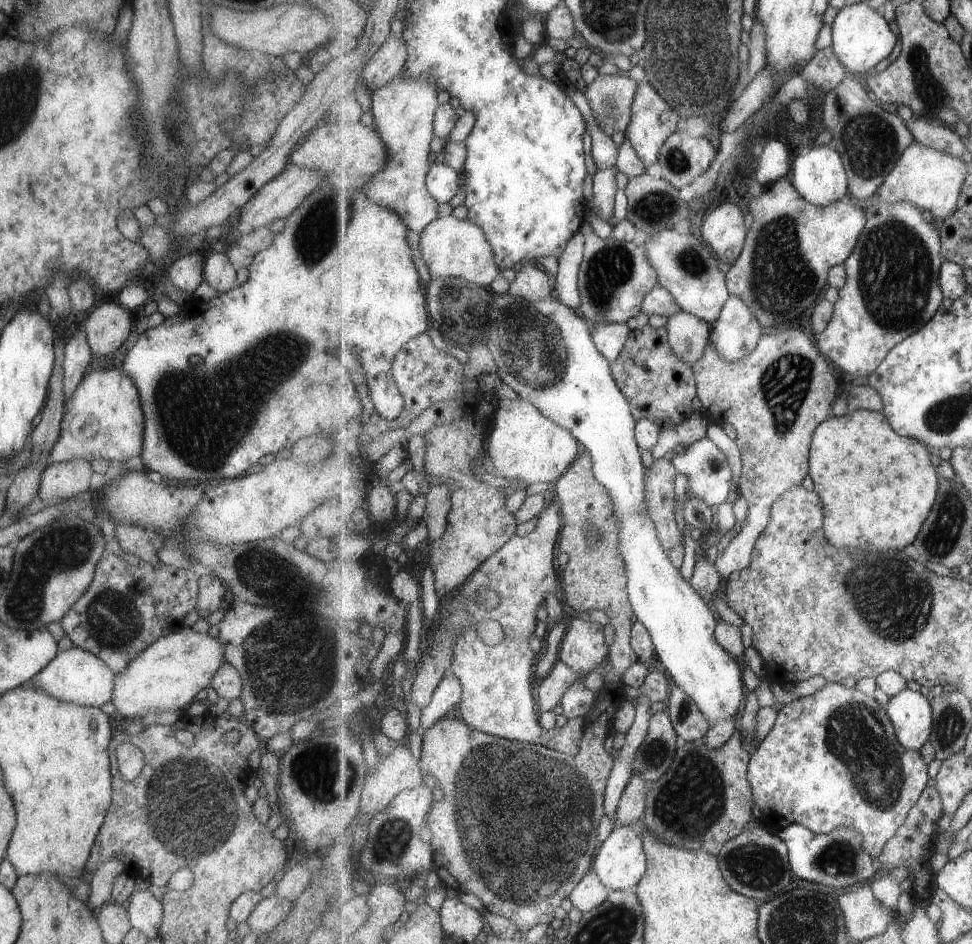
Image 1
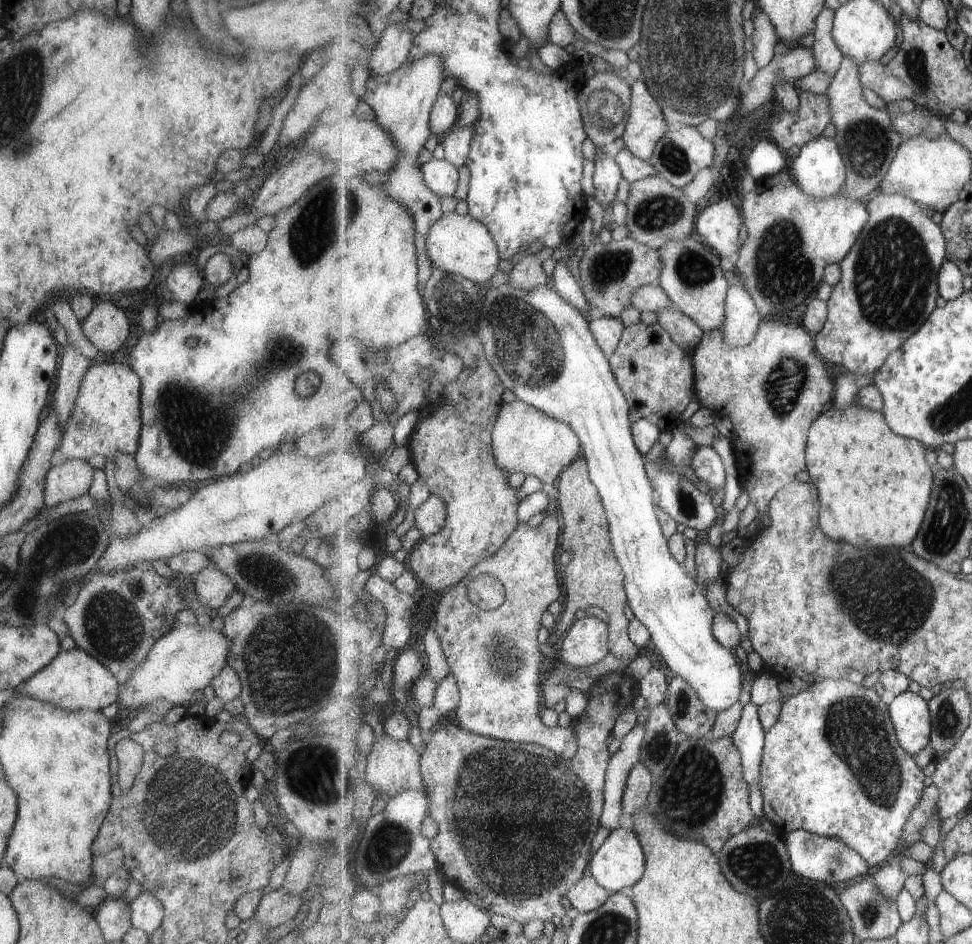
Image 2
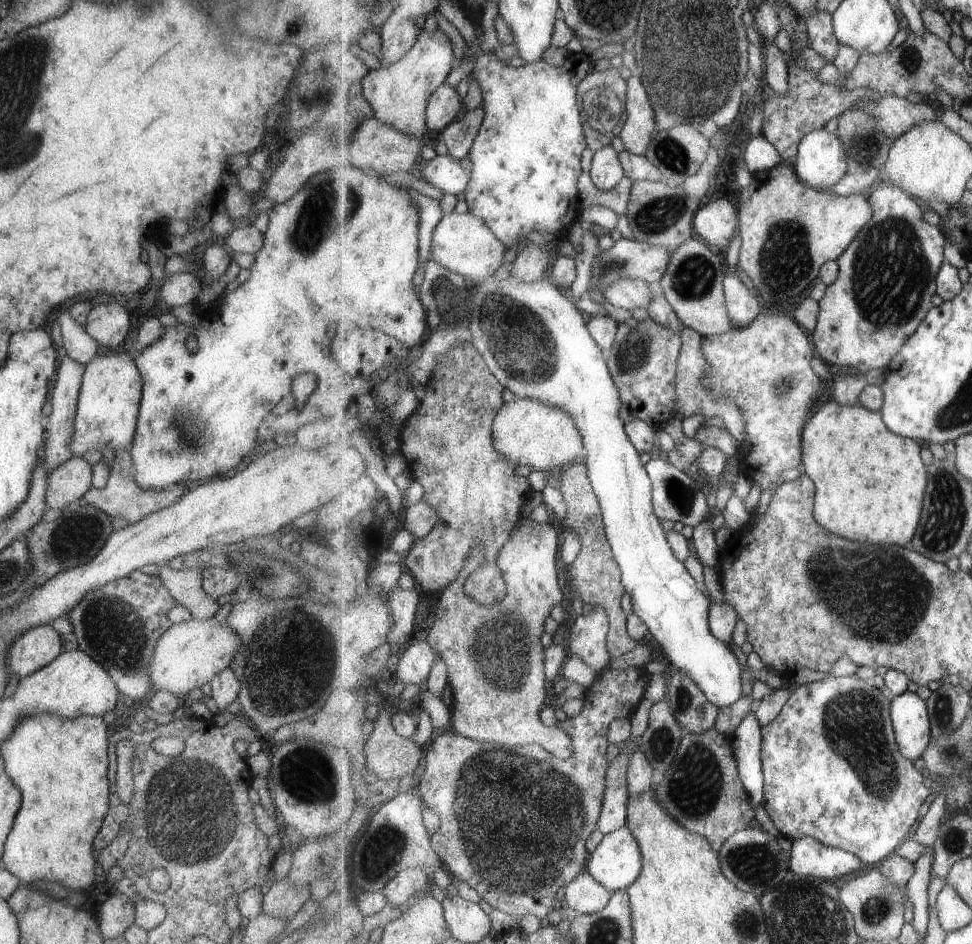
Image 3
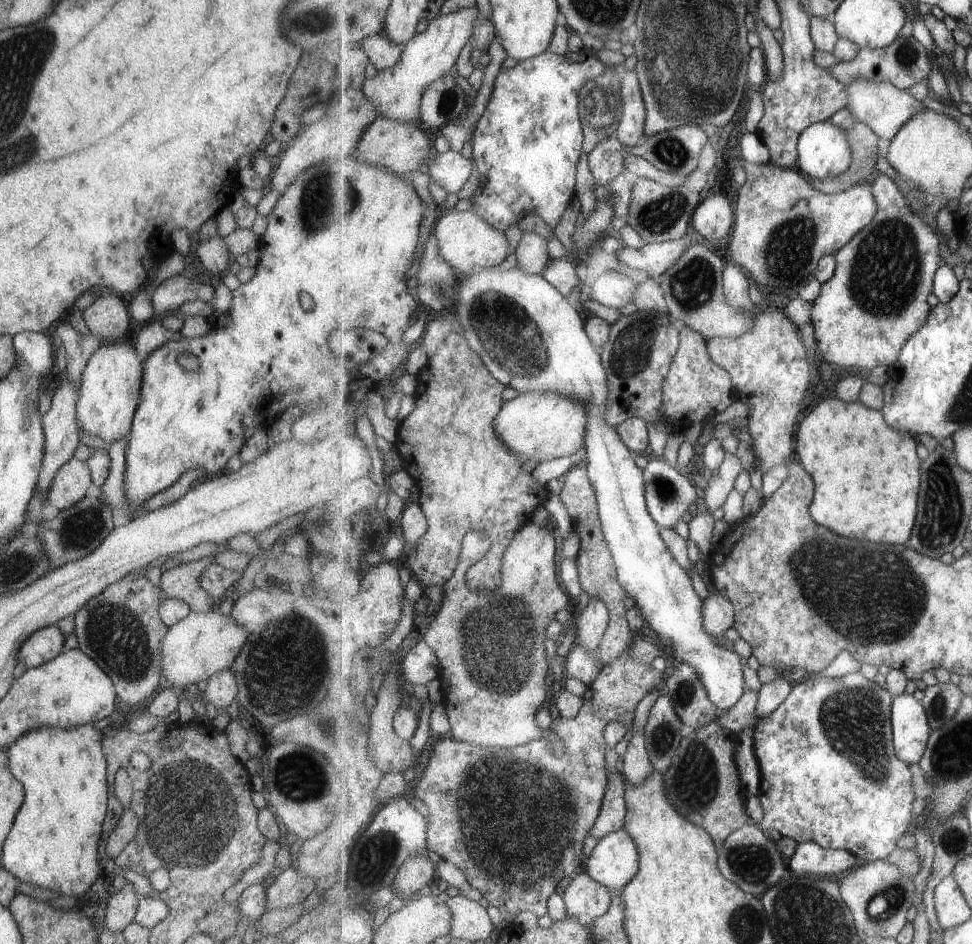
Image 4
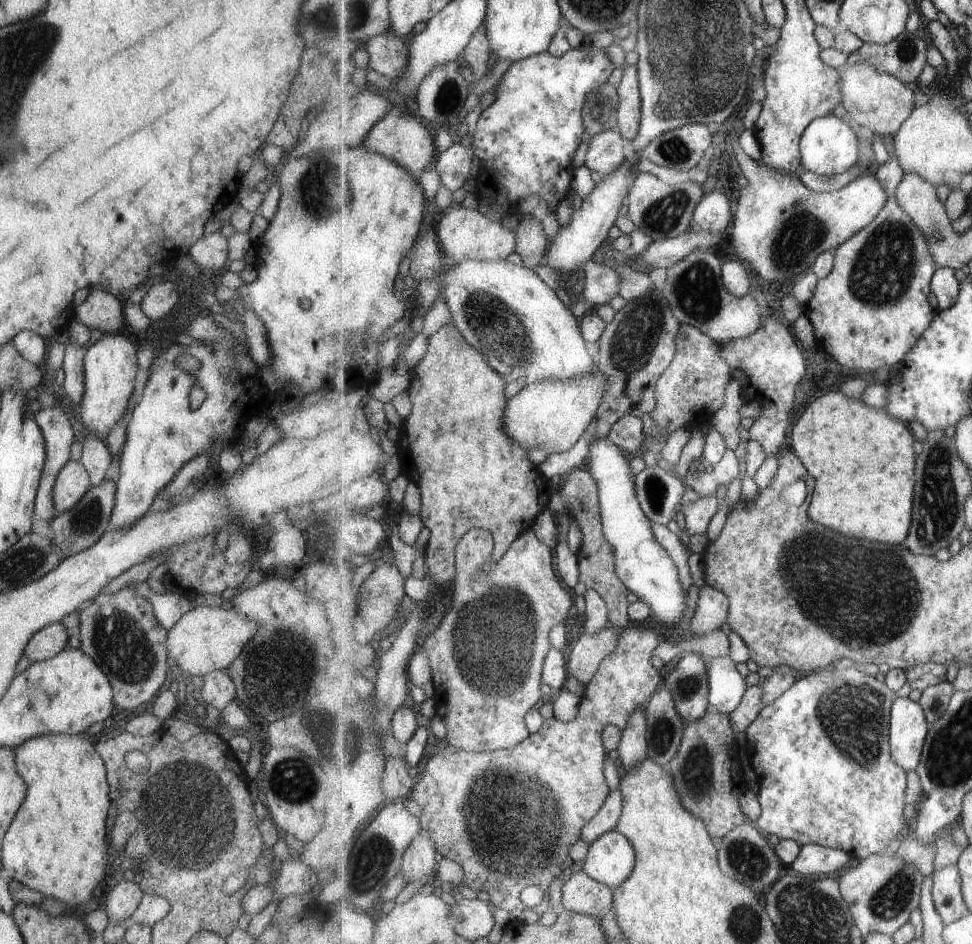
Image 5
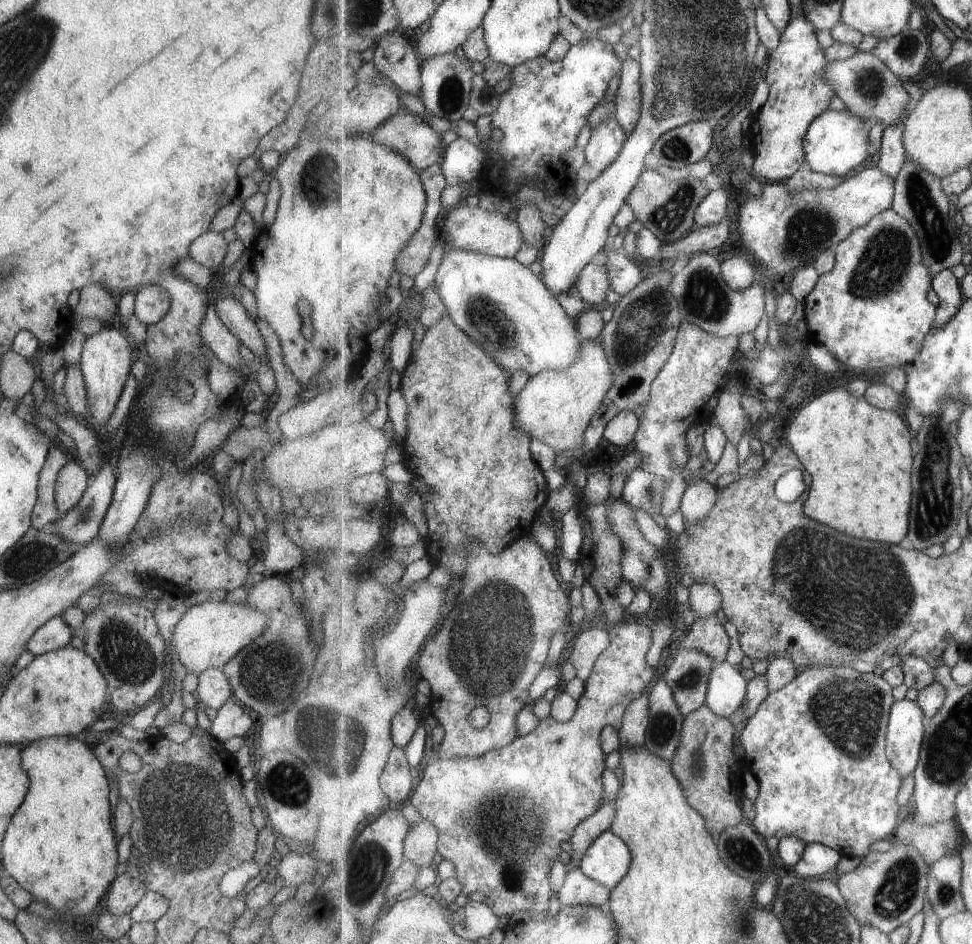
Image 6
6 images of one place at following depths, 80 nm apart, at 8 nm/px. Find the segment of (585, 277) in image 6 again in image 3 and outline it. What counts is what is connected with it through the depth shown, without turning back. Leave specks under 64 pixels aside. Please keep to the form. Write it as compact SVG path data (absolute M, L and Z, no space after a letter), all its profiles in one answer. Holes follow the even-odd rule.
M623 278L619 282L613 282L600 293L608 304L629 310L649 306L655 298L653 291L654 286L647 282Z

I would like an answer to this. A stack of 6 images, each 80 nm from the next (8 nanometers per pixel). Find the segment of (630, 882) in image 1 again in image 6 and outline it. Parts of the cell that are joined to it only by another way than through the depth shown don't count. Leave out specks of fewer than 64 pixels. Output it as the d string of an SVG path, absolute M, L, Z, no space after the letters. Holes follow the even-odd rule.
M611 829L601 833L587 849L580 868L589 878L614 889L632 867L629 845Z

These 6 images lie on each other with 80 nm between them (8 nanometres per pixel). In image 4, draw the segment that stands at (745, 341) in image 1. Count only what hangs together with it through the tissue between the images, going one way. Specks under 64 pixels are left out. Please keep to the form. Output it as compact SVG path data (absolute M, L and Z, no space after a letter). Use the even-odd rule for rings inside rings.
M729 264L724 271L724 290L727 302L735 308L749 310L753 300L749 296L749 274L738 264Z

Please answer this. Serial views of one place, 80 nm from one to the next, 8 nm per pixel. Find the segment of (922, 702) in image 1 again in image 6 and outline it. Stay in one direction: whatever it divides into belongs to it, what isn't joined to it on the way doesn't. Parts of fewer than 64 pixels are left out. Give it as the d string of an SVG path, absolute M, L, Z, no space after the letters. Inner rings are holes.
M901 699L893 703L886 752L902 779L914 774L920 763L927 723L916 700Z

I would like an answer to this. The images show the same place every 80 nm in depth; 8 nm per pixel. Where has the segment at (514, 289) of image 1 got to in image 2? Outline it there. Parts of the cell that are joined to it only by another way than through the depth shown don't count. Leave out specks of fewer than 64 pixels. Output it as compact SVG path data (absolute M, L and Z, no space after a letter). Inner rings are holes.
M536 254L519 257L515 260L510 273L511 285L523 290L535 290L541 284L550 284L549 276L547 271L543 270L543 266L543 261L541 262Z

